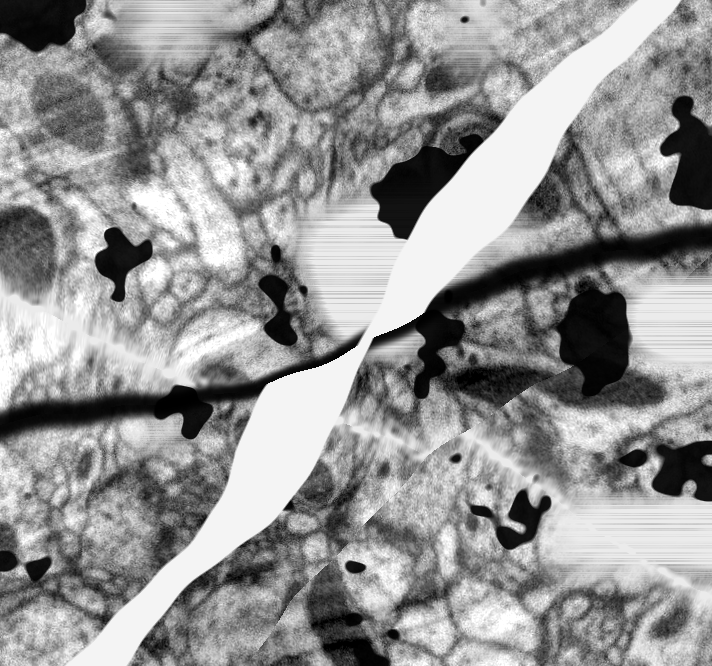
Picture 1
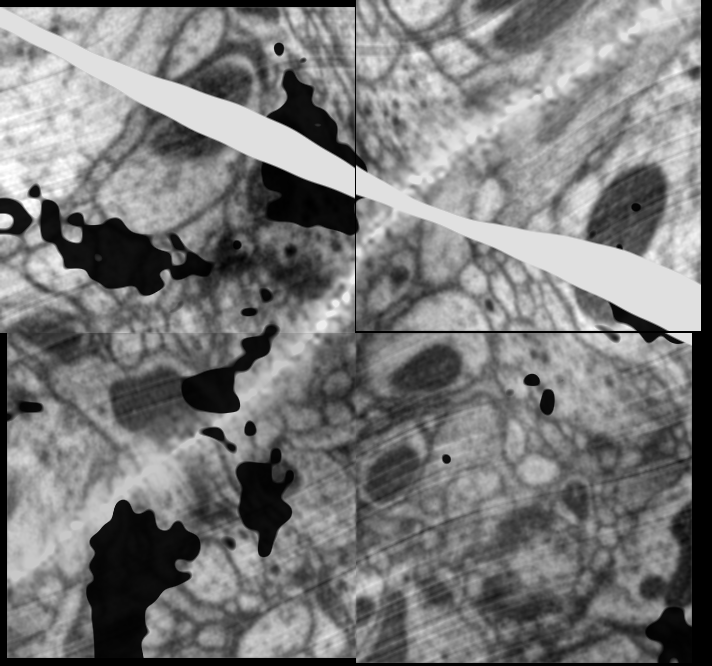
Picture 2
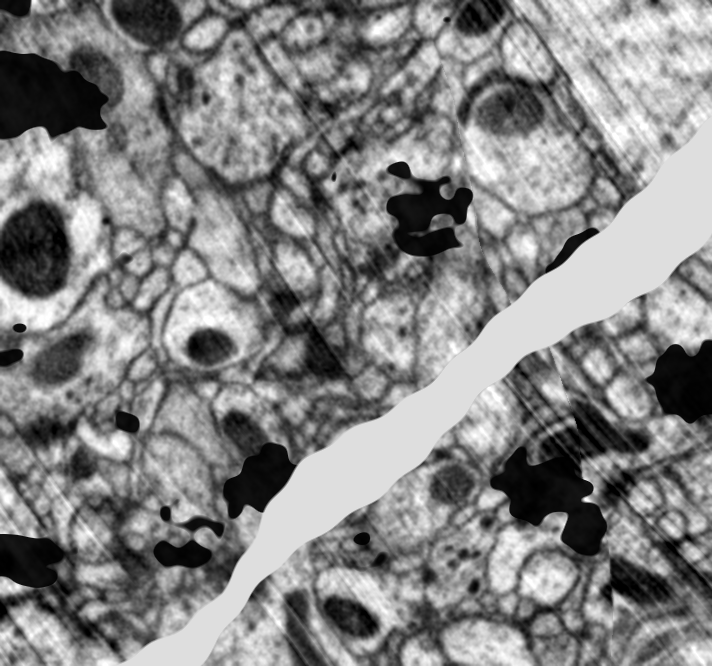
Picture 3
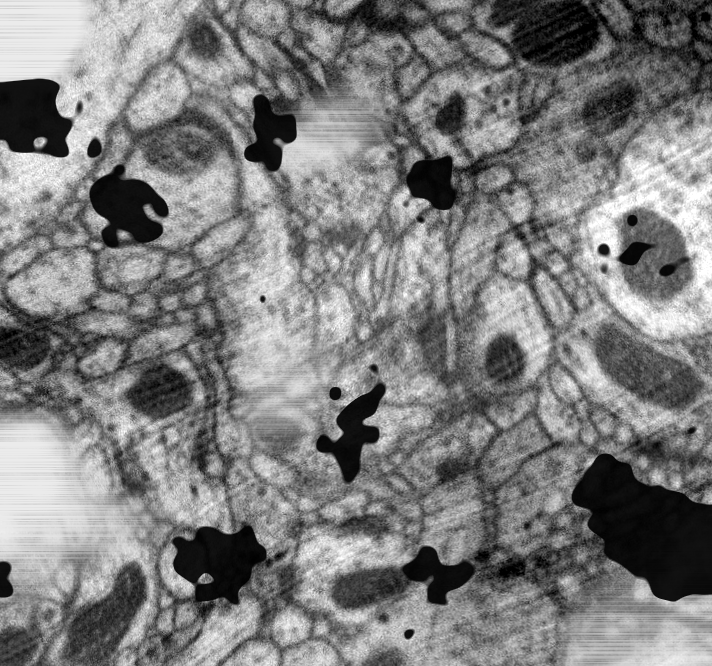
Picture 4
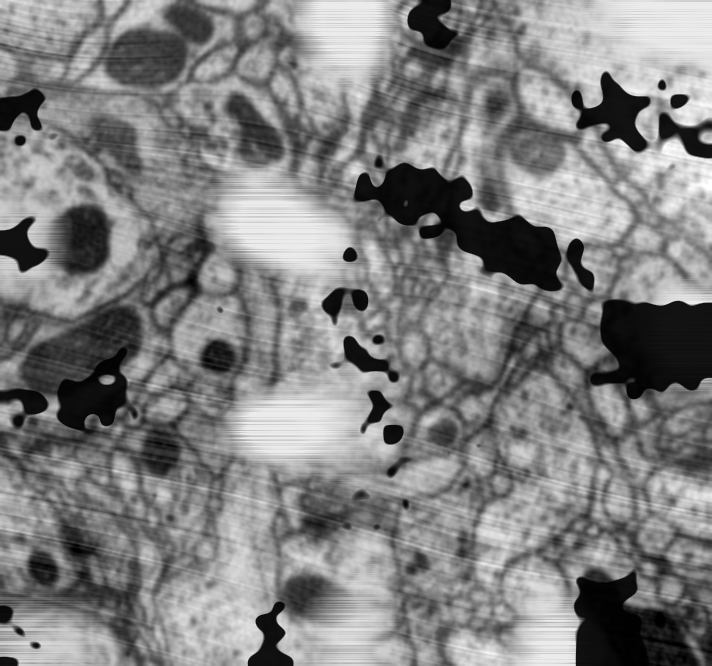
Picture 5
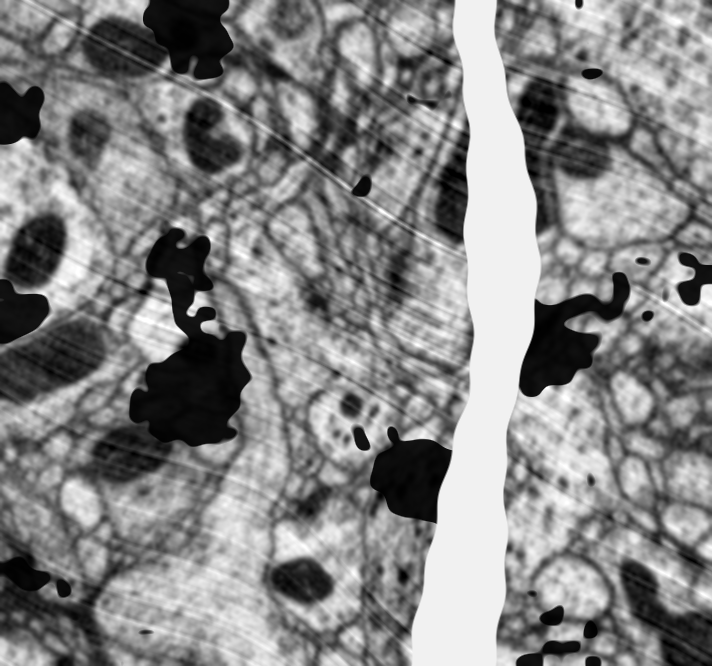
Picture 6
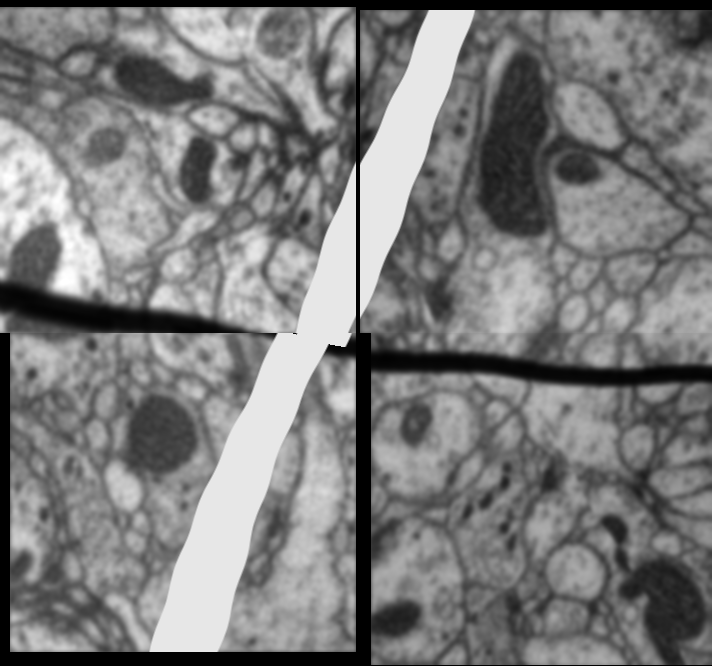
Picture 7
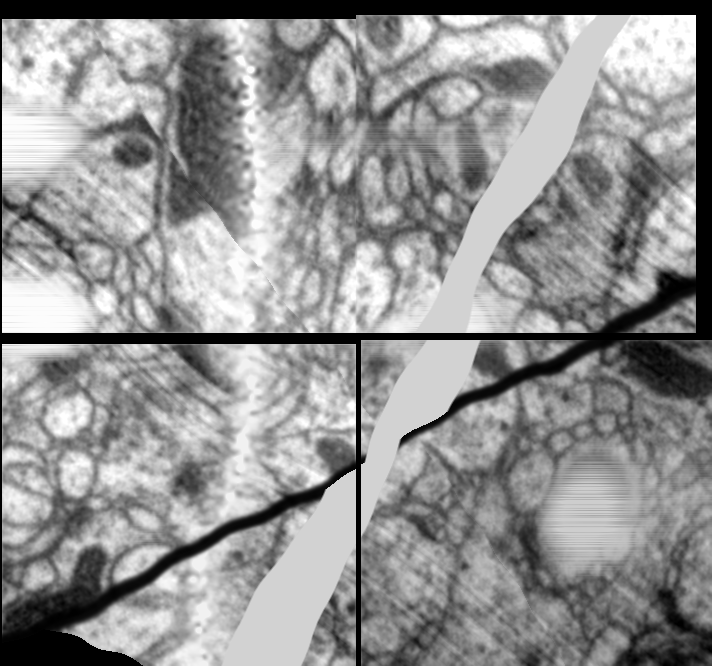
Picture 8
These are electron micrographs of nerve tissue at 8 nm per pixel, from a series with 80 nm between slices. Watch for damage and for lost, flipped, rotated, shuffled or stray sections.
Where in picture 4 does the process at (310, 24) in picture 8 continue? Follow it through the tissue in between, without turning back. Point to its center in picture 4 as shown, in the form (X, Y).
(270, 16)

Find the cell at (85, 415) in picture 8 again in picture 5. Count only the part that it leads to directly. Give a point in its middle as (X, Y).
(607, 402)

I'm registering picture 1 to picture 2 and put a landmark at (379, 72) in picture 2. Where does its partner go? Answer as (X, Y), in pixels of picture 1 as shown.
(284, 89)

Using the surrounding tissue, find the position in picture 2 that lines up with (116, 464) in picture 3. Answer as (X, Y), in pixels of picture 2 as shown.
(538, 491)

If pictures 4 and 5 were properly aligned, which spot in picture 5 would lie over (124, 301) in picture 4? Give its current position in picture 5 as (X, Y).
(593, 312)

